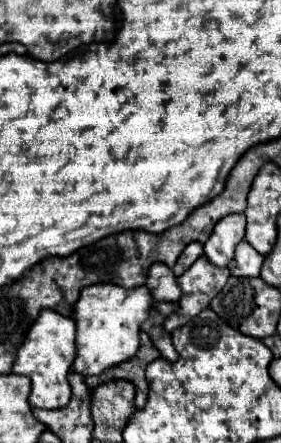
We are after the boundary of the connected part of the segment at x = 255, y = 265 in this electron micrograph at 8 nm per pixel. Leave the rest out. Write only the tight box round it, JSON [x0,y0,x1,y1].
[235,241,263,277]

